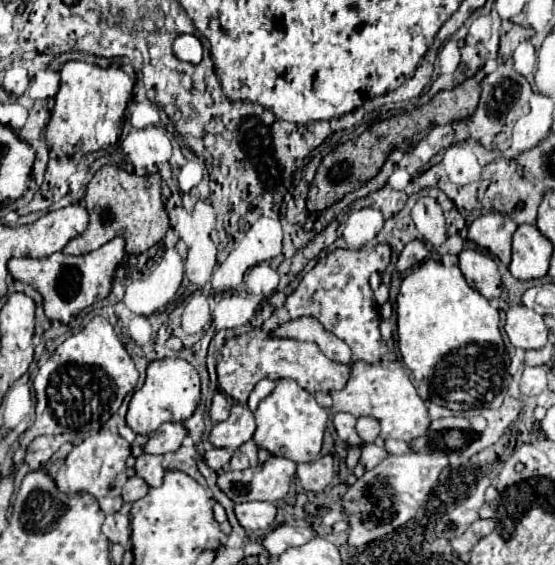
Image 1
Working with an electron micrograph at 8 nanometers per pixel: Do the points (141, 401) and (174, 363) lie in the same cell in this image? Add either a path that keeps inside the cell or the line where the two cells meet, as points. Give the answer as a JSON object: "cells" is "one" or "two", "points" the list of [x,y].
{"cells":"one","points":[[142,400]]}

